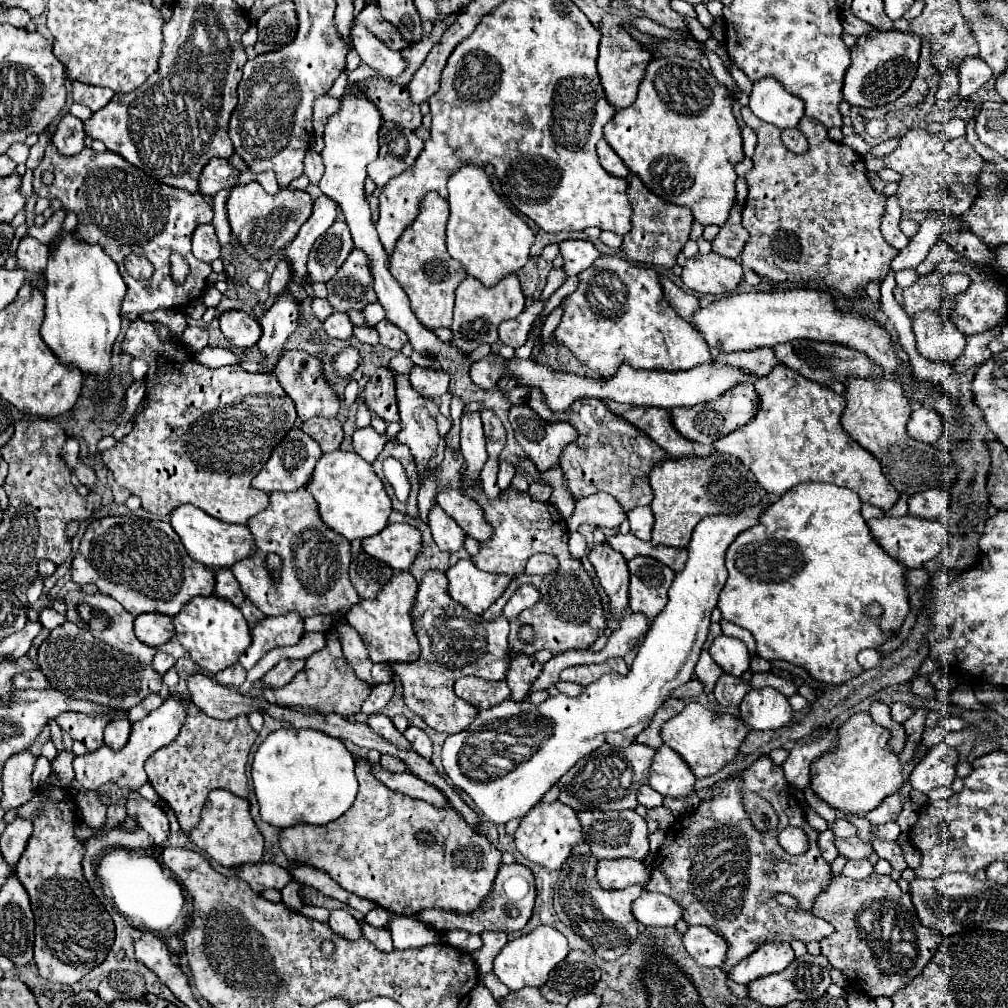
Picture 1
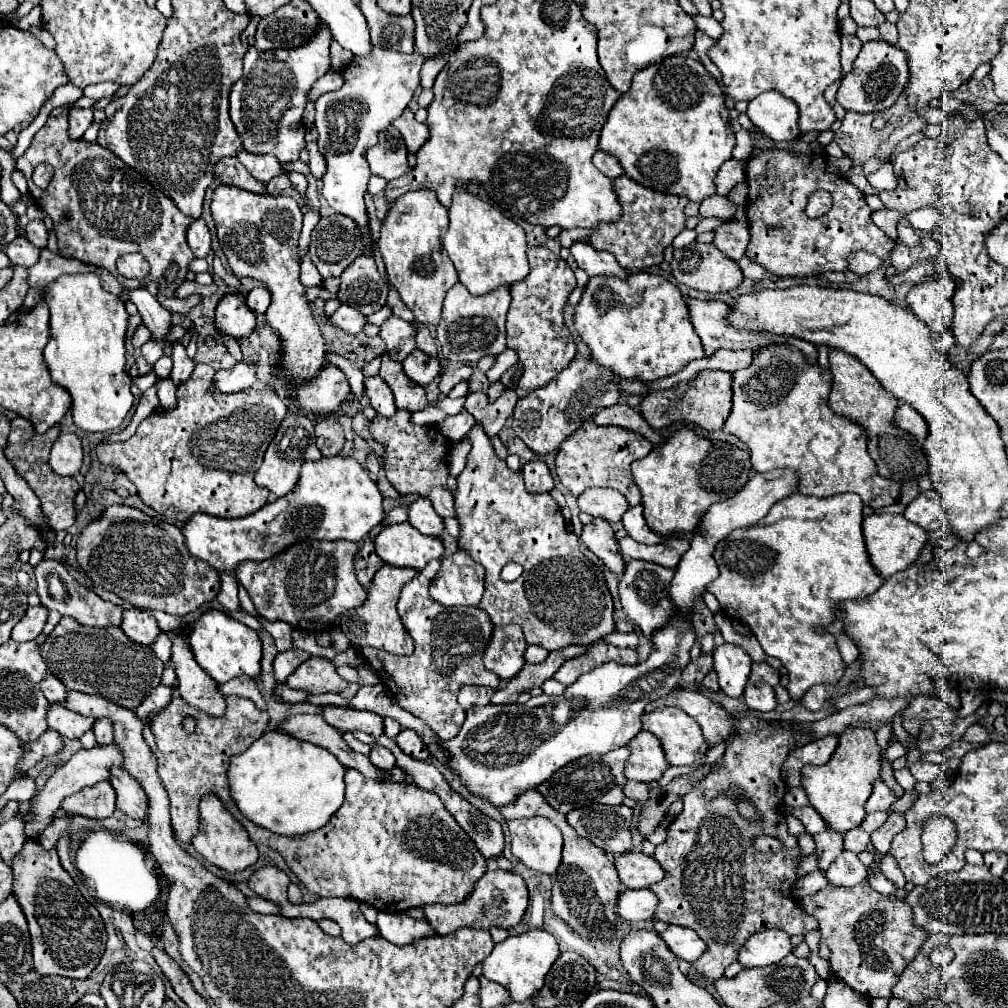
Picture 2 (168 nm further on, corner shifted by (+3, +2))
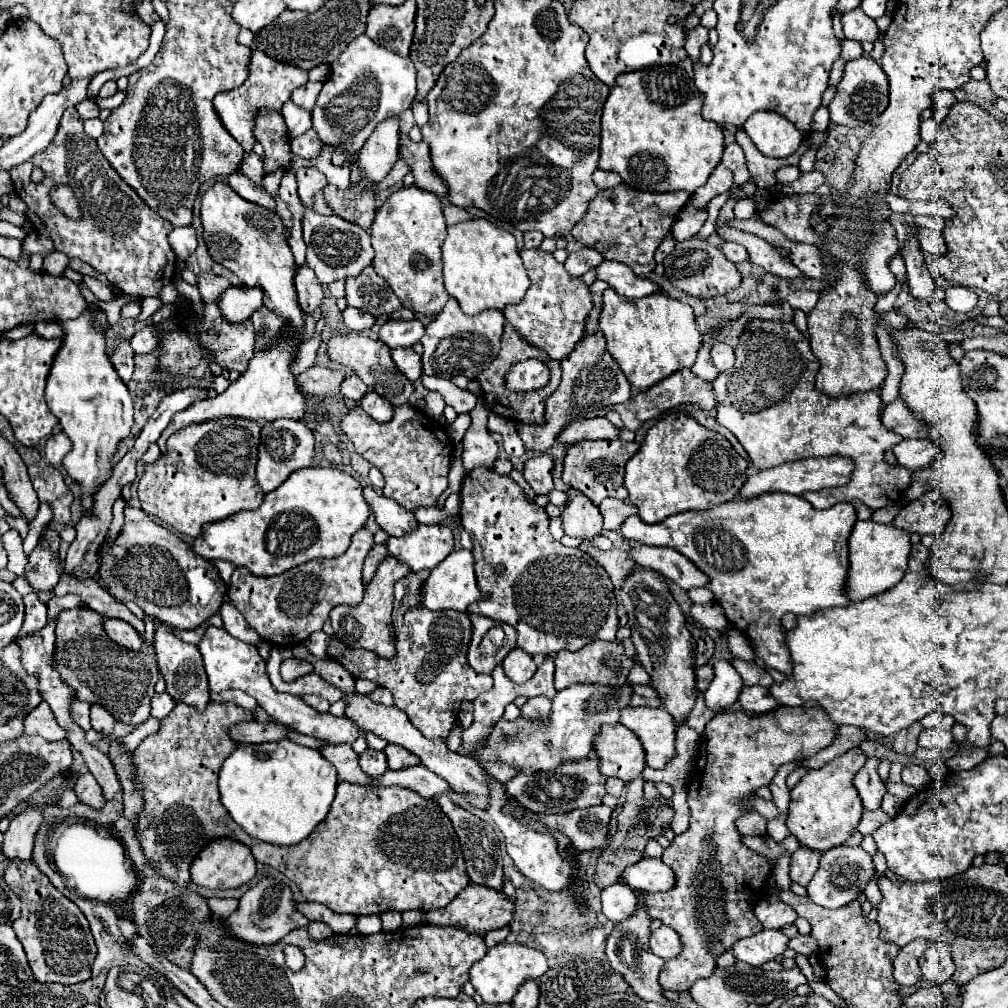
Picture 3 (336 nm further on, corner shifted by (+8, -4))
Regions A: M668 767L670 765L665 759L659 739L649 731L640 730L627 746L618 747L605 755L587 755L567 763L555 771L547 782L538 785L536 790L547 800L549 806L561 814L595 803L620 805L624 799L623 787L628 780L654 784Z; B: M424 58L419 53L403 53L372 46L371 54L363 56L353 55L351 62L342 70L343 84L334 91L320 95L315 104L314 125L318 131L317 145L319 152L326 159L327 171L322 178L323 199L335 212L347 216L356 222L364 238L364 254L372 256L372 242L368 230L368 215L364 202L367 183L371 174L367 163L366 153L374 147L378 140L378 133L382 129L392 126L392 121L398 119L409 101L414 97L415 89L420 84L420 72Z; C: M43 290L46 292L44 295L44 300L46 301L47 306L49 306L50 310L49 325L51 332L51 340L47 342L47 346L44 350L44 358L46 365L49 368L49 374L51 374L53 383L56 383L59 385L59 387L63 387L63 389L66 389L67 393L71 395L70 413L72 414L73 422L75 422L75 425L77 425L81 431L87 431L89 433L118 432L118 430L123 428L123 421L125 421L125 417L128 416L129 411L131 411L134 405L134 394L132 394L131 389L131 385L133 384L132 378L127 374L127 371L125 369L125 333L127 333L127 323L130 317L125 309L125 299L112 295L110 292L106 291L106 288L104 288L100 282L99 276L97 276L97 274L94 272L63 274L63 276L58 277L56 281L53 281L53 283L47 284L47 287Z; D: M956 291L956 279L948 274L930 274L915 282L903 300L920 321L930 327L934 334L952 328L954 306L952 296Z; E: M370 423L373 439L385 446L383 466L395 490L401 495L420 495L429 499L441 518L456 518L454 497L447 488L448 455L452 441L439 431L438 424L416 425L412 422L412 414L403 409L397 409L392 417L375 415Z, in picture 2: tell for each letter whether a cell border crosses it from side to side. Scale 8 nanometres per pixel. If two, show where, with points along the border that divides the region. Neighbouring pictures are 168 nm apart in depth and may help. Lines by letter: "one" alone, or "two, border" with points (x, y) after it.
A: two, border (626, 746), (629, 753), (626, 757), (622, 773), (628, 779)
B: one
C: one
D: one
E: one

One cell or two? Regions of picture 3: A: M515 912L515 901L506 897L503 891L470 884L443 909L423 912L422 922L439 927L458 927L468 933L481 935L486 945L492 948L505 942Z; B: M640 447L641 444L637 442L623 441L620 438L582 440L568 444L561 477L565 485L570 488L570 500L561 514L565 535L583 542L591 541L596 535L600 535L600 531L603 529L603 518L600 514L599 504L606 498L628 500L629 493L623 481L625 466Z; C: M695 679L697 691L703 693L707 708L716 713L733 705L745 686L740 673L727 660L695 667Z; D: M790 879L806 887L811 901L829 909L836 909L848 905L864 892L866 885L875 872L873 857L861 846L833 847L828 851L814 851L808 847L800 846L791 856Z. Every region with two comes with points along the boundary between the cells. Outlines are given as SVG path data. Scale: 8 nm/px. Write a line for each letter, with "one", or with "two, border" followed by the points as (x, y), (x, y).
A: two, border (508, 926), (490, 930), (482, 937)
B: two, border (570, 491), (573, 489), (579, 491), (598, 506)
C: two, border (713, 664), (713, 676), (703, 694)
D: two, border (823, 852), (818, 867), (806, 887)

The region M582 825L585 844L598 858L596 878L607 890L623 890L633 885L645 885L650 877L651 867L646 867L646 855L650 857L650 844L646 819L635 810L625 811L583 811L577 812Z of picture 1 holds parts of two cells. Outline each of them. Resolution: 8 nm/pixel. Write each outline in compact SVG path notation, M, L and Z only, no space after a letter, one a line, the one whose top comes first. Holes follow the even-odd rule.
M635 810L583 811L577 812L577 817L582 825L584 842L598 860L629 858L646 861L646 855L650 857L647 821Z
M620 858L599 860L596 878L607 890L623 890L633 885L645 885L650 877L651 867L646 861Z

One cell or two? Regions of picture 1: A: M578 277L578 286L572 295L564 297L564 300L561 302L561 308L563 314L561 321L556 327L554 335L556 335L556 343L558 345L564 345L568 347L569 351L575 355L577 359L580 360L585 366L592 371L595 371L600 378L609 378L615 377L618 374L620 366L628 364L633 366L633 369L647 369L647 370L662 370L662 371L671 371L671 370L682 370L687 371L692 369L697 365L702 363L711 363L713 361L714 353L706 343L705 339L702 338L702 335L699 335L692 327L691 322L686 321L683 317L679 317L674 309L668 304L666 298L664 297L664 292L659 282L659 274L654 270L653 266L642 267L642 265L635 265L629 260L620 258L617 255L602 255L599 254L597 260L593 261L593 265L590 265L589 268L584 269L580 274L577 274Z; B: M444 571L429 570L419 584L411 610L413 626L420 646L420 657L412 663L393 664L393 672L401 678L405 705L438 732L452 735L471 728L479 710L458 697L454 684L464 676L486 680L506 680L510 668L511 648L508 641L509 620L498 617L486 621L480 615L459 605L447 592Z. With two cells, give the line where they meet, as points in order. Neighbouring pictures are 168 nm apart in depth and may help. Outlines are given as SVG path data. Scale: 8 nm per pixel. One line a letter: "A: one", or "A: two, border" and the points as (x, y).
A: one
B: one

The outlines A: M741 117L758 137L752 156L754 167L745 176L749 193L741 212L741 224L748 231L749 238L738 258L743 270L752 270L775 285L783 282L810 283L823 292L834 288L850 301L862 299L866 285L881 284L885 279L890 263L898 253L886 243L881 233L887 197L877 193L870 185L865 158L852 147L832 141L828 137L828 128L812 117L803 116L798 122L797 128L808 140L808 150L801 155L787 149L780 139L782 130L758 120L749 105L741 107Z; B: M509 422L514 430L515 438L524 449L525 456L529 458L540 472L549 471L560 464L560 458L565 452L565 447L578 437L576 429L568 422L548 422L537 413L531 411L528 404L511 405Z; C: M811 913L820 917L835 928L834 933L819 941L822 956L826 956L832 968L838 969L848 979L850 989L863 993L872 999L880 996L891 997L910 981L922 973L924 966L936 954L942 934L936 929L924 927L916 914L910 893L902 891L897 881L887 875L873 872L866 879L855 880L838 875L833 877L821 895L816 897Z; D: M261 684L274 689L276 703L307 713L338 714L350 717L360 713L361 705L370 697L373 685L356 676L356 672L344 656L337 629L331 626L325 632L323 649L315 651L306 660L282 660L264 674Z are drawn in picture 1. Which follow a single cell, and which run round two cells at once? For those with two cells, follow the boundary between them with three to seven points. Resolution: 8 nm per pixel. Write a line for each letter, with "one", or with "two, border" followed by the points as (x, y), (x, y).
A: one
B: one
C: one
D: two, border (305, 660), (301, 669), (287, 683), (274, 690)

